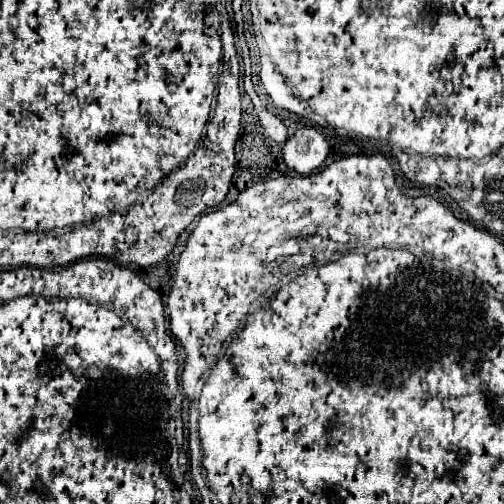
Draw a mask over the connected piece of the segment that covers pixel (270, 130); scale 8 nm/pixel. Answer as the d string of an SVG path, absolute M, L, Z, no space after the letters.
M258 113L260 125L264 127L265 135L272 137L276 143L282 143L288 137L288 129L286 125L272 113Z

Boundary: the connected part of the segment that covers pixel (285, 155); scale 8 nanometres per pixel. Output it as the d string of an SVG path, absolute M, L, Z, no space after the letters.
M300 127L292 137L288 137L282 145L282 159L288 169L308 175L318 169L328 157L328 141L314 127Z

